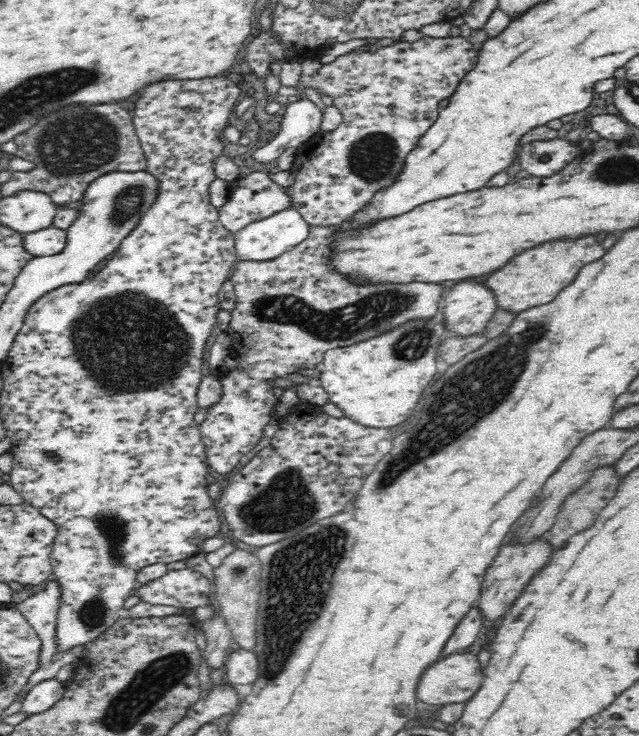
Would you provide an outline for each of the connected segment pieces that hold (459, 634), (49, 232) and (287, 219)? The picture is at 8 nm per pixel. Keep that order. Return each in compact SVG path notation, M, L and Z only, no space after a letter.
M476 604L460 619L450 638L446 641L439 660L444 660L452 656L454 652L465 649L470 646L482 626L484 620L481 618L481 612L477 609Z
M51 226L24 235L24 246L32 257L54 256L66 249L66 236L66 230Z
M294 206L278 212L278 214L259 220L258 222L248 224L235 234L235 253L238 261L258 261L275 260L278 256L284 255L297 244L308 238L309 224L298 214Z

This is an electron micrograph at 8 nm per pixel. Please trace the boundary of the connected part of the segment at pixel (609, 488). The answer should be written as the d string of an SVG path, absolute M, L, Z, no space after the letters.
M612 466L600 468L593 473L588 482L566 498L558 514L556 524L550 528L550 532L546 532L543 536L543 539L549 544L552 552L562 550L564 546L568 546L568 540L572 536L576 536L578 531L586 530L593 525L593 522L606 507L608 501L615 496L620 483L621 479L616 475L616 471L614 471Z

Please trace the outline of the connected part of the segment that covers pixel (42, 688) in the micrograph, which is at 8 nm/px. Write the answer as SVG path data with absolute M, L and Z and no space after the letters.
M54 677L40 681L29 690L29 693L23 699L21 711L26 716L30 716L48 710L62 698L66 688L66 682L60 682Z

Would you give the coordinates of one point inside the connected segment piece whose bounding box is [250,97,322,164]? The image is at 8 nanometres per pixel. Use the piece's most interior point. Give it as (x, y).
(301, 121)

